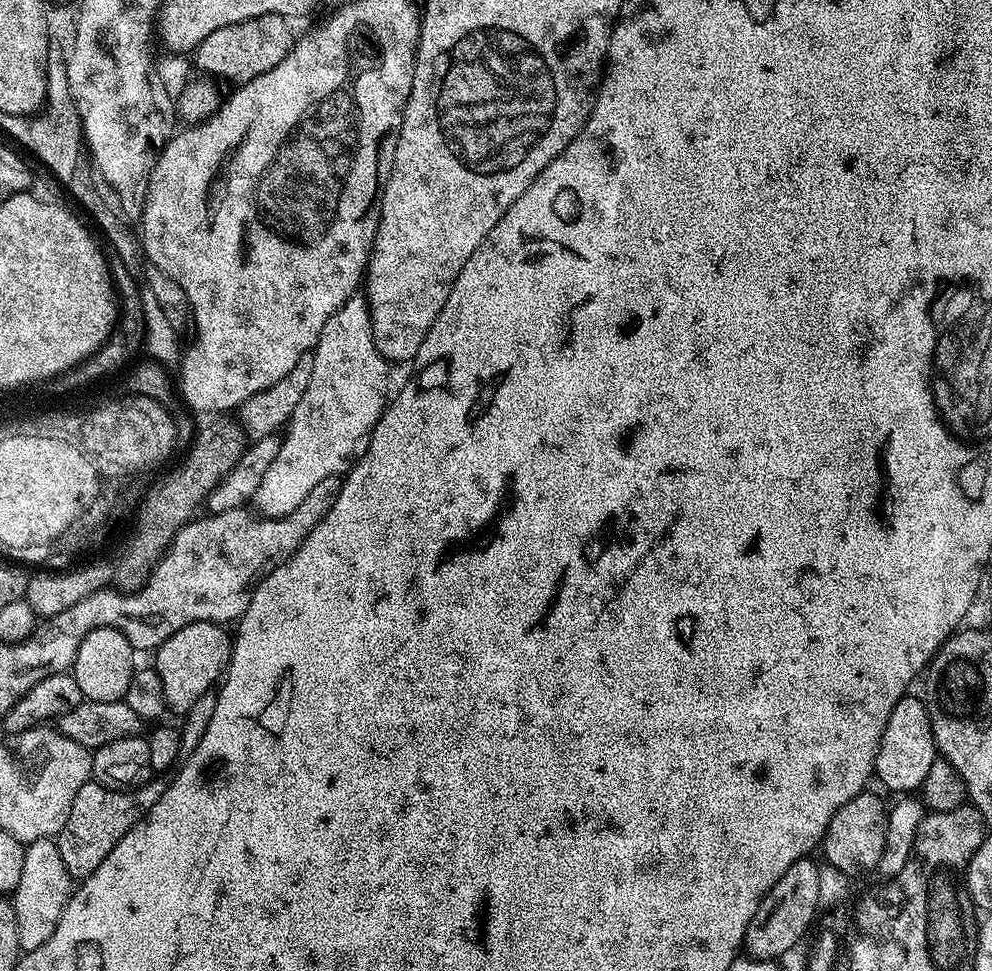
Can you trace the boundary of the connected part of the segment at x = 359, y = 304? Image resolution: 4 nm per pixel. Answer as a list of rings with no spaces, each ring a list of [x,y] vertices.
[[[363,295],[350,297],[338,311],[330,314],[330,322],[322,326],[322,334],[310,355],[314,370],[310,370],[310,383],[306,385],[306,394],[302,394],[298,406],[294,406],[294,414],[288,421],[280,441],[278,458],[270,462],[270,470],[262,474],[262,483],[252,495],[251,503],[256,504],[257,508],[255,511],[264,518],[290,514],[290,510],[295,510],[301,504],[302,498],[306,498],[306,494],[310,494],[310,490],[314,490],[314,486],[322,482],[322,478],[347,473],[370,446],[374,426],[390,403],[390,364],[382,354],[378,354],[374,346],[368,301]]]

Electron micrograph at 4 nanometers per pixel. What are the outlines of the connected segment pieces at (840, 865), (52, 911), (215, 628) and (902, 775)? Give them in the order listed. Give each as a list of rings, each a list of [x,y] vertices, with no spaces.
[[[866,791],[844,803],[830,818],[830,826],[822,841],[822,852],[831,867],[849,878],[863,874],[867,868],[875,869],[882,858],[882,846],[886,846],[886,822],[888,808],[881,797]]]
[[[55,839],[27,841],[22,858],[22,878],[18,878],[16,891],[10,896],[21,953],[38,950],[38,946],[54,934],[54,926],[58,926],[58,918],[62,918],[62,910],[68,905],[73,891],[72,875],[66,870],[66,862],[62,862],[62,854],[58,854]]]
[[[196,620],[190,626],[182,626],[166,642],[162,642],[155,649],[154,667],[158,678],[162,678],[162,690],[166,693],[168,712],[183,718],[198,702],[201,694],[213,691],[218,681],[225,675],[228,667],[228,659],[232,656],[233,637],[224,633],[221,625],[214,624],[210,620]]]
[[[915,694],[903,696],[898,706],[890,710],[890,722],[886,722],[886,730],[882,730],[874,773],[886,782],[889,793],[912,794],[923,785],[926,774],[930,774],[930,766],[934,766],[937,758],[927,703]]]

